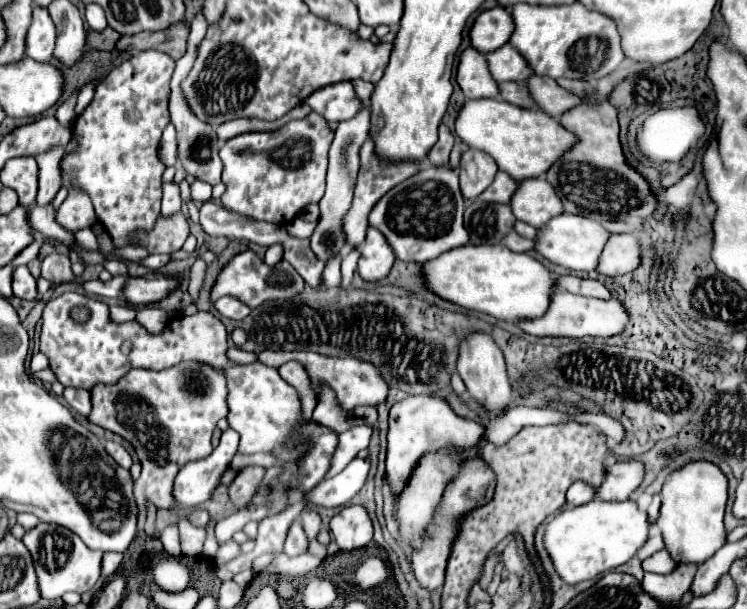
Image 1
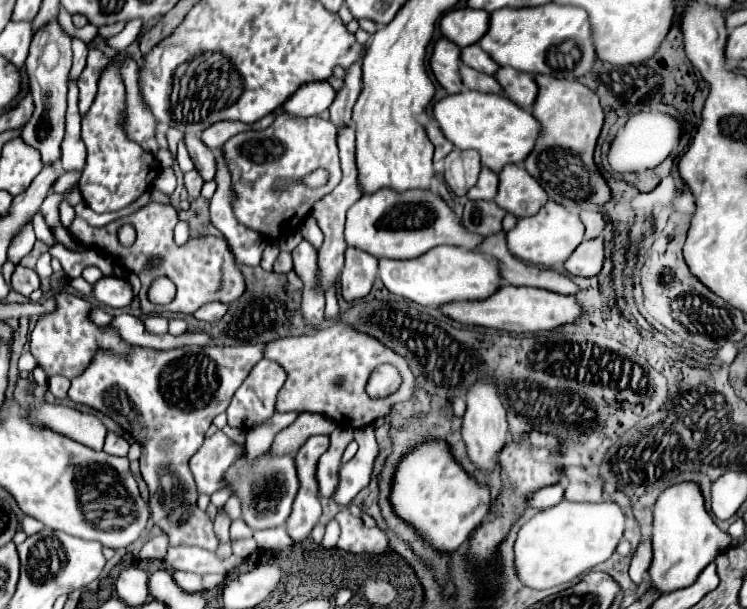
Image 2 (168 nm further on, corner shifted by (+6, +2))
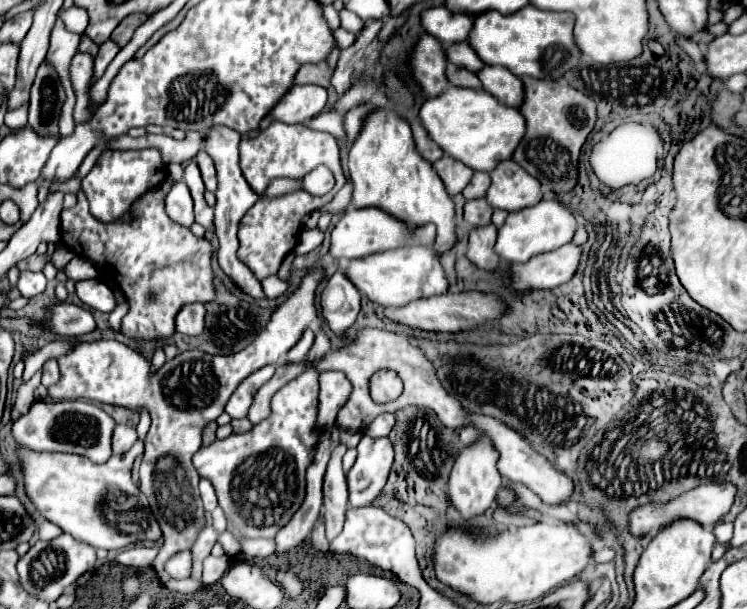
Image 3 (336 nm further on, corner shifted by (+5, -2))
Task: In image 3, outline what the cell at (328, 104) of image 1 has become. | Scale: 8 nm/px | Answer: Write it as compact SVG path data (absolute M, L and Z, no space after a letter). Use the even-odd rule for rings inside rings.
M305 84L293 86L271 110L271 118L285 124L299 124L317 116L327 104L327 90L323 86Z

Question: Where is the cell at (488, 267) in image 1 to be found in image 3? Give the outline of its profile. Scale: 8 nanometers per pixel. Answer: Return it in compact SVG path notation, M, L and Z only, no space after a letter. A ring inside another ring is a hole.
M429 246L393 248L387 252L363 256L359 260L349 260L347 264L343 264L343 272L363 296L367 296L375 304L379 302L385 308L403 306L417 298L429 298L435 294L443 294L449 286L445 280L441 262L435 256L435 250Z

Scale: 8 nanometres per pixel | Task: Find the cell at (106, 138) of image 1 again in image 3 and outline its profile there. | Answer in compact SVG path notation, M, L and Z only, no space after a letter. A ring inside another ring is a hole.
M105 150L91 172L83 178L81 188L85 190L91 204L91 216L99 222L115 222L143 192L157 188L165 178L167 168L161 160L159 150Z

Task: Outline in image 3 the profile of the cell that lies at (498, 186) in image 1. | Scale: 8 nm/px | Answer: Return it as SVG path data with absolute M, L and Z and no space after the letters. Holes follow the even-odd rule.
M475 172L471 182L467 184L467 188L463 190L463 196L467 200L475 200L475 198L485 198L485 192L487 192L487 186L491 184L491 178L487 172Z

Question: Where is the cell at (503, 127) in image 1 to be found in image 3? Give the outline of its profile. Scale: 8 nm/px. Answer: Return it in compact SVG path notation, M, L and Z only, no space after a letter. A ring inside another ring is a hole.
M449 86L439 96L427 98L419 110L419 118L429 138L447 156L483 172L491 172L501 160L511 158L525 132L525 118L517 108L499 104L485 90L471 88Z

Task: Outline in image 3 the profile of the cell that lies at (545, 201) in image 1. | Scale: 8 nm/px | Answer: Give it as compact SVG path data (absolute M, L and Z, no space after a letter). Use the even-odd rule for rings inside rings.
M501 160L491 172L491 186L487 188L485 200L493 208L507 212L533 206L541 200L541 188L535 178L531 178L513 160Z

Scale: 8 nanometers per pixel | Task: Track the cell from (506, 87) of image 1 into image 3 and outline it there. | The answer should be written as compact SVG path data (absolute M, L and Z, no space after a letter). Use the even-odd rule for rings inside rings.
M447 64L447 80L453 84L453 86L461 86L461 88L473 88L473 90L479 90L481 84L479 84L479 78L465 70L465 68L459 68L455 64Z

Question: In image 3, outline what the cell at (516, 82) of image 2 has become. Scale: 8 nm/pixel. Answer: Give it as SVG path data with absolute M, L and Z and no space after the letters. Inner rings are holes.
M483 66L479 72L475 72L483 84L483 90L495 96L499 102L519 108L523 102L523 84L521 80L507 72L507 68L499 66Z

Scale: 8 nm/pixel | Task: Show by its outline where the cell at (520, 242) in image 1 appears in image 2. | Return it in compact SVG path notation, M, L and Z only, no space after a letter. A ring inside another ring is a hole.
M382 188L374 194L364 194L348 210L346 242L348 246L362 248L364 252L370 252L376 258L410 260L442 244L476 250L484 242L484 236L474 236L472 232L466 232L466 228L460 222L456 222L452 206L430 188L428 190L414 188L406 192Z

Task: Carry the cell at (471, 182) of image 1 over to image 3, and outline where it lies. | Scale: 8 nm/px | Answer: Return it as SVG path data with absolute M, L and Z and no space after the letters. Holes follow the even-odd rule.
M451 156L439 158L439 160L433 164L433 168L435 168L435 172L439 174L439 178L443 180L445 190L449 192L449 196L459 194L459 192L467 186L467 182L471 180L471 174L473 174L471 168L467 168L463 162L453 160Z

